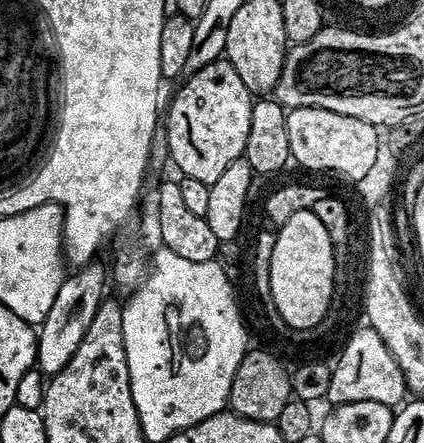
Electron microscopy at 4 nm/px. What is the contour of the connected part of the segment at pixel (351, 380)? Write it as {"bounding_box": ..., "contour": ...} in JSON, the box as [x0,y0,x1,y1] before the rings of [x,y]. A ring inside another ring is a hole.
{"bounding_box":[327,326,408,406],"contour":[[[369,326],[363,328],[345,342],[340,357],[332,364],[327,403],[330,402],[329,405],[332,406],[346,402],[382,402],[393,406],[399,405],[408,392],[404,372],[376,329]]]}

